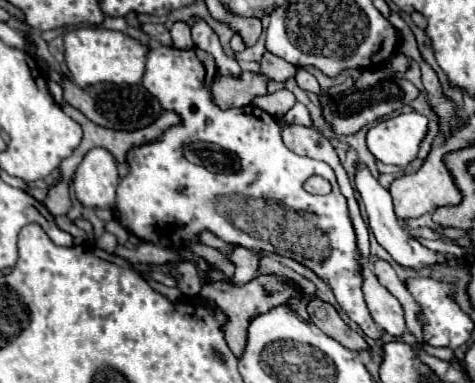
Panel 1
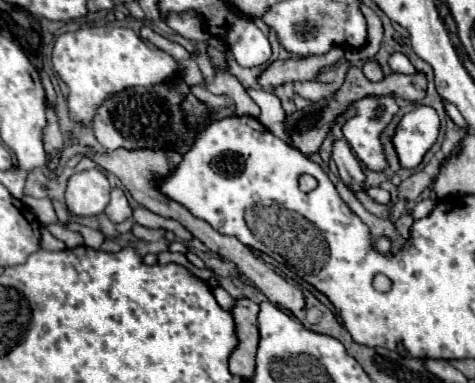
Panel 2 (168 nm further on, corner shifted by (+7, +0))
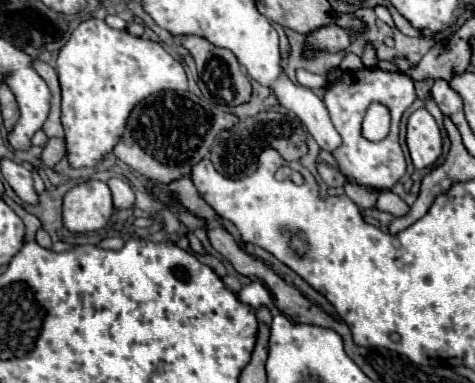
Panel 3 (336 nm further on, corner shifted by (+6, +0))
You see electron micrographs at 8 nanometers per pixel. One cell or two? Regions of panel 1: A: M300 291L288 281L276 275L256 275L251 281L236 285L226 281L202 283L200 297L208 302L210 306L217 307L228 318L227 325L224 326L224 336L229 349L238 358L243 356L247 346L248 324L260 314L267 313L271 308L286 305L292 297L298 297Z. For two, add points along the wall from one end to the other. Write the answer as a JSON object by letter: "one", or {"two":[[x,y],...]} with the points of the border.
{"A":"one"}

